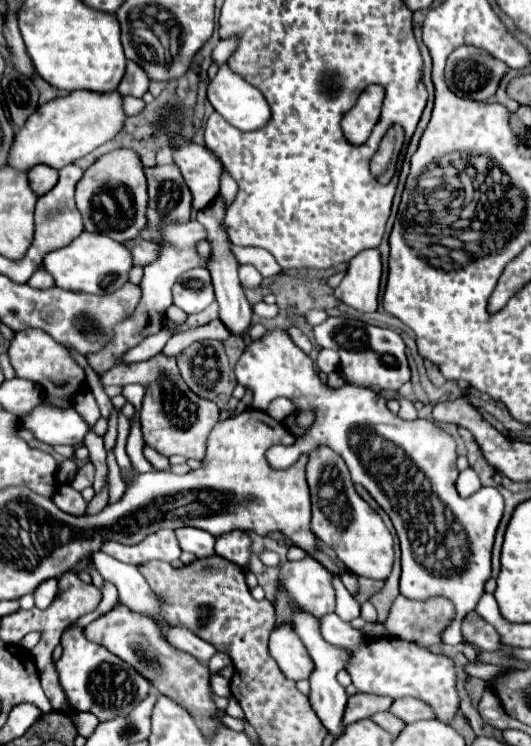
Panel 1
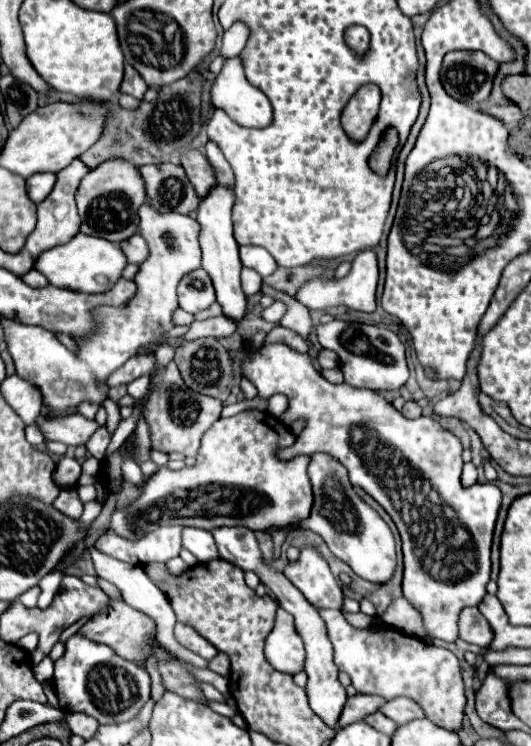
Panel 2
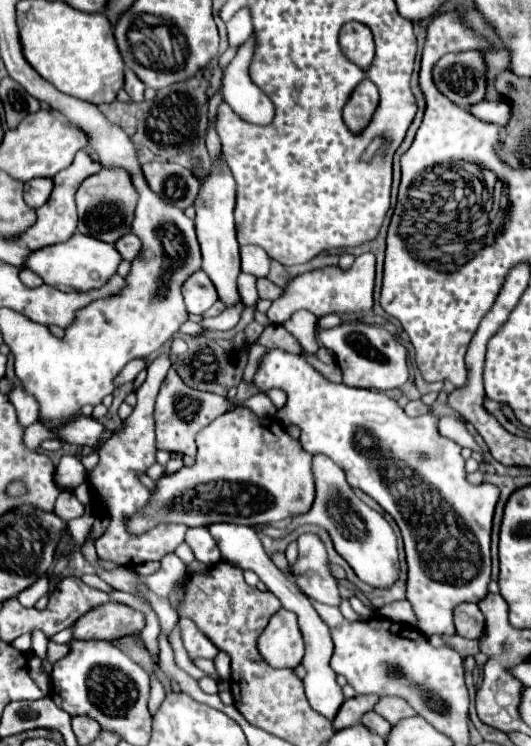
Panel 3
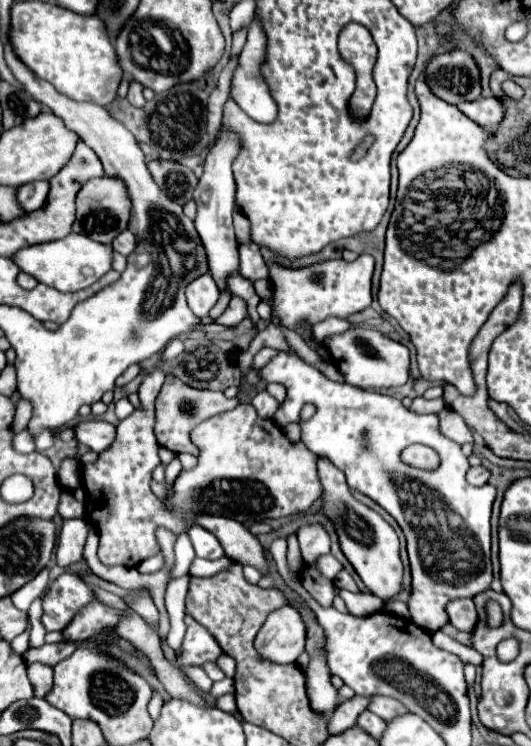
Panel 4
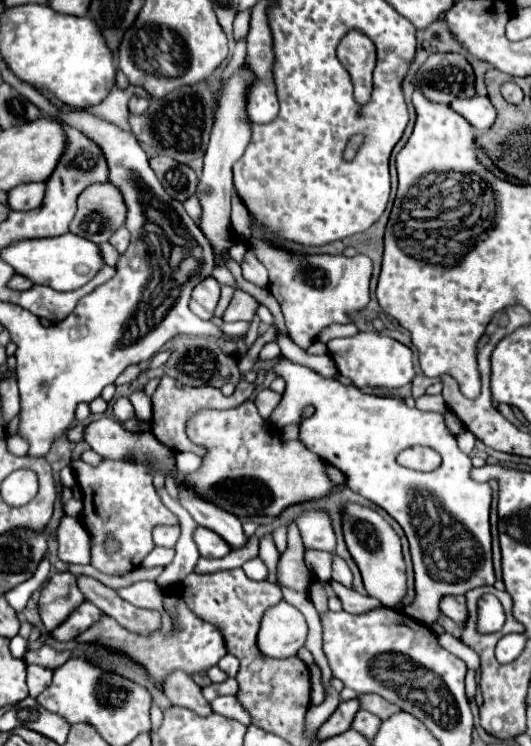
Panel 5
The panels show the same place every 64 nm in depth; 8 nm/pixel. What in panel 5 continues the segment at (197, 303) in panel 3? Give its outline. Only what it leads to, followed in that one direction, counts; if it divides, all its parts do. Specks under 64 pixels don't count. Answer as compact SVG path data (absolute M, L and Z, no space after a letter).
M210 276L194 288L192 300L190 300L190 310L196 316L200 316L202 320L210 320L210 318L214 318L218 300L220 300L220 284Z

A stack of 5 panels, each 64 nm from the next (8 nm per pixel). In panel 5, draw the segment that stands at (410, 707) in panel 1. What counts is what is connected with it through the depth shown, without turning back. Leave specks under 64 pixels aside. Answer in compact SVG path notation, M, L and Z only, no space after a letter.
M360 694L358 700L360 700L360 706L362 706L364 710L376 714L376 716L382 718L382 720L388 718L388 716L392 716L392 714L396 714L396 712L400 712L398 706L392 706L388 700L380 698L378 694Z

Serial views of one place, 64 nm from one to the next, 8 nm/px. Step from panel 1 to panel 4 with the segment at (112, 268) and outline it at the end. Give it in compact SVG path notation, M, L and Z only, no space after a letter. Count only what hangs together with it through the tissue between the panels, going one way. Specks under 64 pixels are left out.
M72 232L72 234L68 234L68 238L34 244L34 246L24 246L12 256L12 260L16 262L16 266L22 272L32 274L38 282L48 284L60 292L74 292L74 290L94 284L104 272L110 270L112 248L92 242L90 238L84 238L82 234Z

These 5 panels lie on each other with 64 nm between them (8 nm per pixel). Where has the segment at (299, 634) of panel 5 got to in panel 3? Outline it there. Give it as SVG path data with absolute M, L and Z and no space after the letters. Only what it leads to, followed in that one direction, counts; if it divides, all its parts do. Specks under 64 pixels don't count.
M280 608L258 638L258 652L274 668L296 668L304 656L304 640L294 612Z

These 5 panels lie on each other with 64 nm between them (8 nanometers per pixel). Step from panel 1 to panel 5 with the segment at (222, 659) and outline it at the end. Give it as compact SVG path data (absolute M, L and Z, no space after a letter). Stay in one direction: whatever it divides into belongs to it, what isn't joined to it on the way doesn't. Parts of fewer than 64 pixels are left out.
M226 654L226 658L220 660L218 666L220 666L220 670L224 670L224 672L226 672L228 676L232 676L232 678L238 674L238 660L236 660L232 654Z

